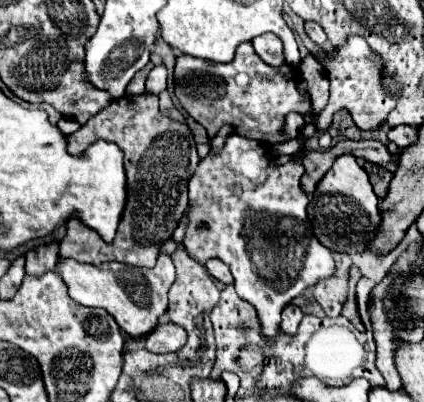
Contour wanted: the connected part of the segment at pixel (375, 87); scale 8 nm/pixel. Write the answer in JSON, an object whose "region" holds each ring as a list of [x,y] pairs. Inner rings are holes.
{"region":[[[349,36],[339,48],[333,48],[333,52],[325,52],[325,54],[313,54],[315,60],[325,68],[327,80],[331,84],[331,96],[329,96],[329,104],[327,108],[319,114],[317,120],[317,130],[325,132],[333,120],[333,114],[349,108],[355,124],[359,124],[361,130],[381,130],[385,124],[387,114],[397,106],[397,96],[387,92],[383,88],[383,68],[385,62],[379,54],[375,54],[369,44],[365,42],[365,38],[361,36]],[[349,90],[349,94],[345,92]]]}

